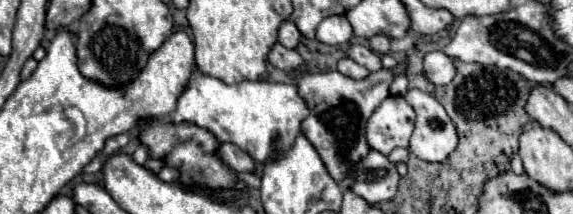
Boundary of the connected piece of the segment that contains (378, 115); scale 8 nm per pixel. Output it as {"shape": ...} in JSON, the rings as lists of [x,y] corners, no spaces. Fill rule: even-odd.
{"shape":[[[389,96],[367,122],[367,142],[373,150],[389,154],[393,148],[409,148],[415,110],[403,96]]]}

